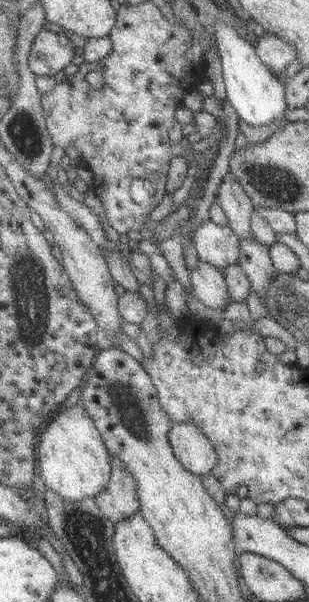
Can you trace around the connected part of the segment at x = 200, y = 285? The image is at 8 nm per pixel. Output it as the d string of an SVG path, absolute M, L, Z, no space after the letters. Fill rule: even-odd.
M198 260L196 267L191 269L190 277L193 290L196 292L196 297L198 297L206 307L214 310L220 309L223 311L228 306L229 291L227 283L223 272L216 266L213 266L211 263L206 263L205 261Z

